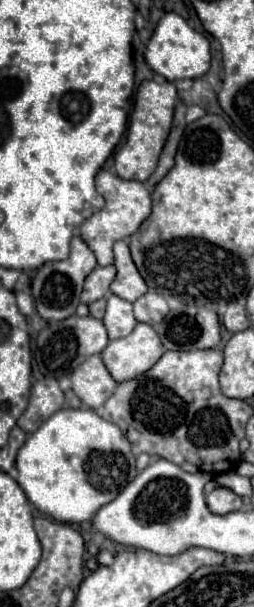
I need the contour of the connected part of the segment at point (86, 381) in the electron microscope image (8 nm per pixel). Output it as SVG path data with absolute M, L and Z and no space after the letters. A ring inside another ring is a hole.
M100 355L86 359L72 373L72 391L80 397L80 401L92 409L104 405L104 401L114 393L116 381L110 377L106 365Z

